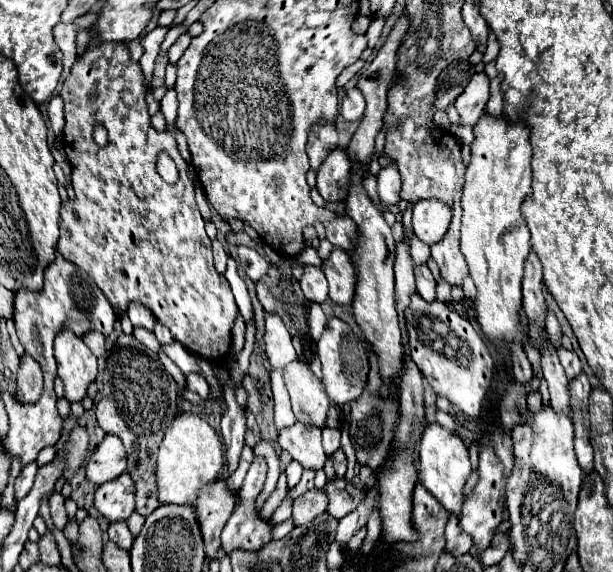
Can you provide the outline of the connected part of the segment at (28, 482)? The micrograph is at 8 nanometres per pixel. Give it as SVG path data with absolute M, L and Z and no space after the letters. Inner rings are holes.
M30 463L30 465L26 465L26 467L20 471L20 475L18 475L18 479L16 479L16 499L18 499L18 501L32 489L32 483L34 483L36 473L38 473L38 465L36 465L36 463Z

